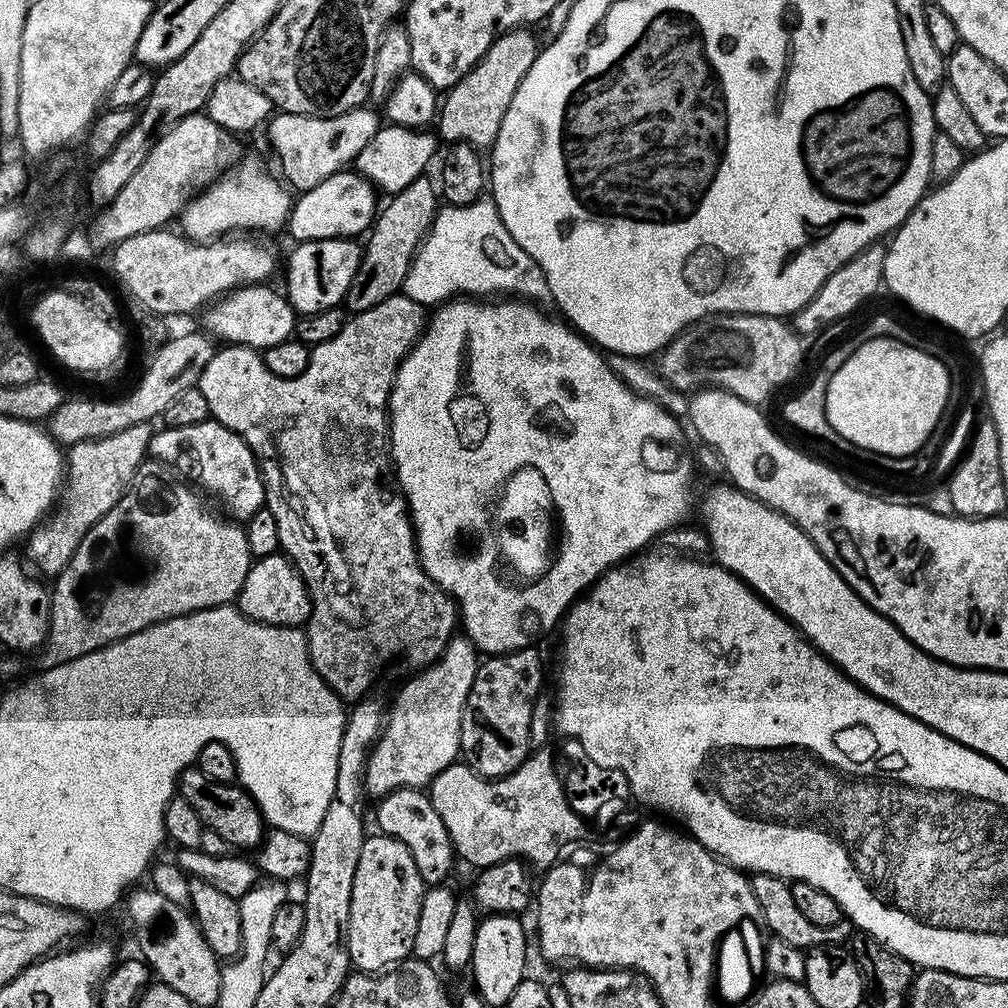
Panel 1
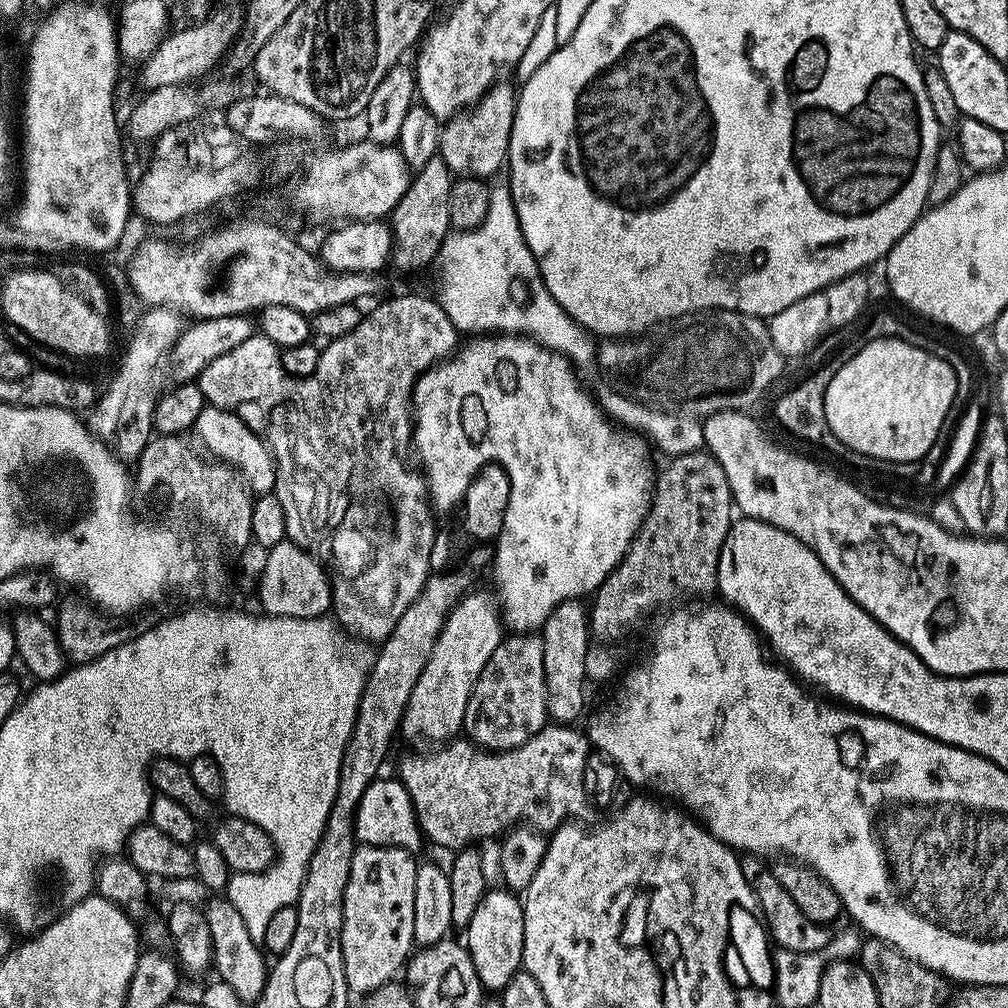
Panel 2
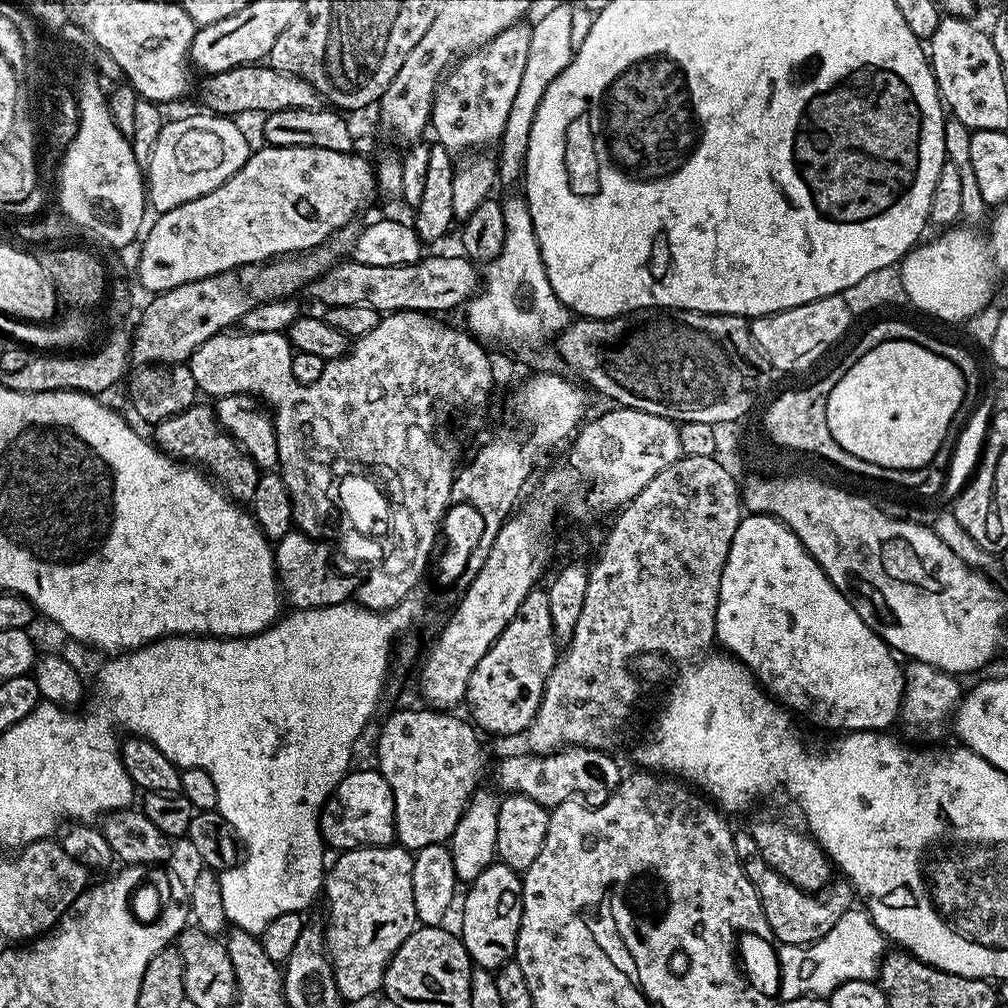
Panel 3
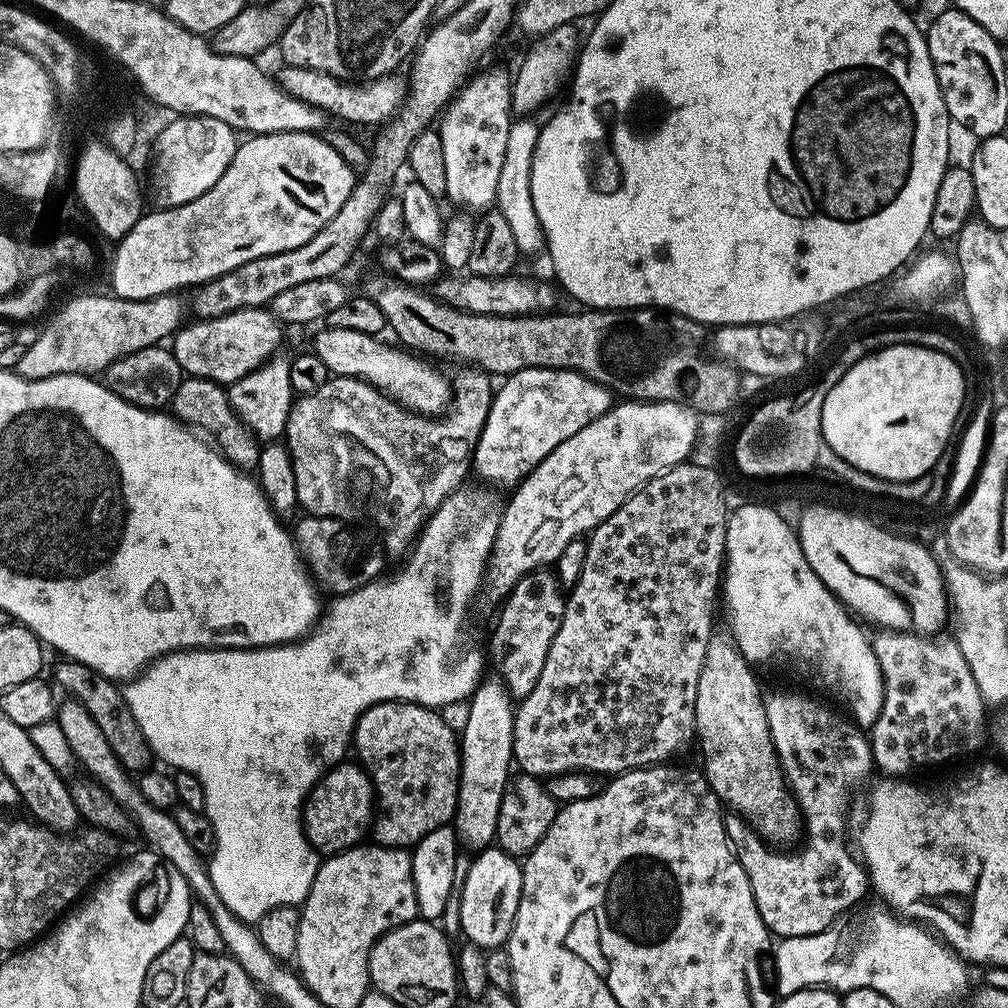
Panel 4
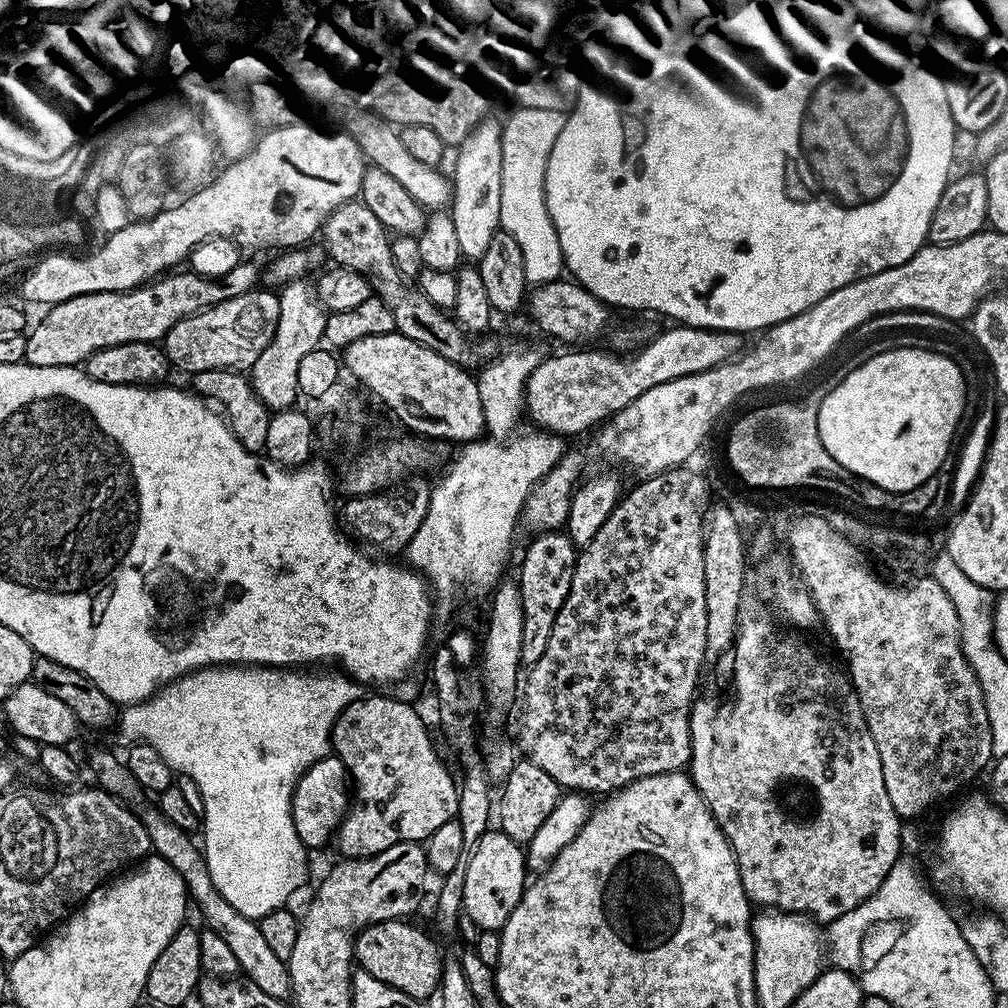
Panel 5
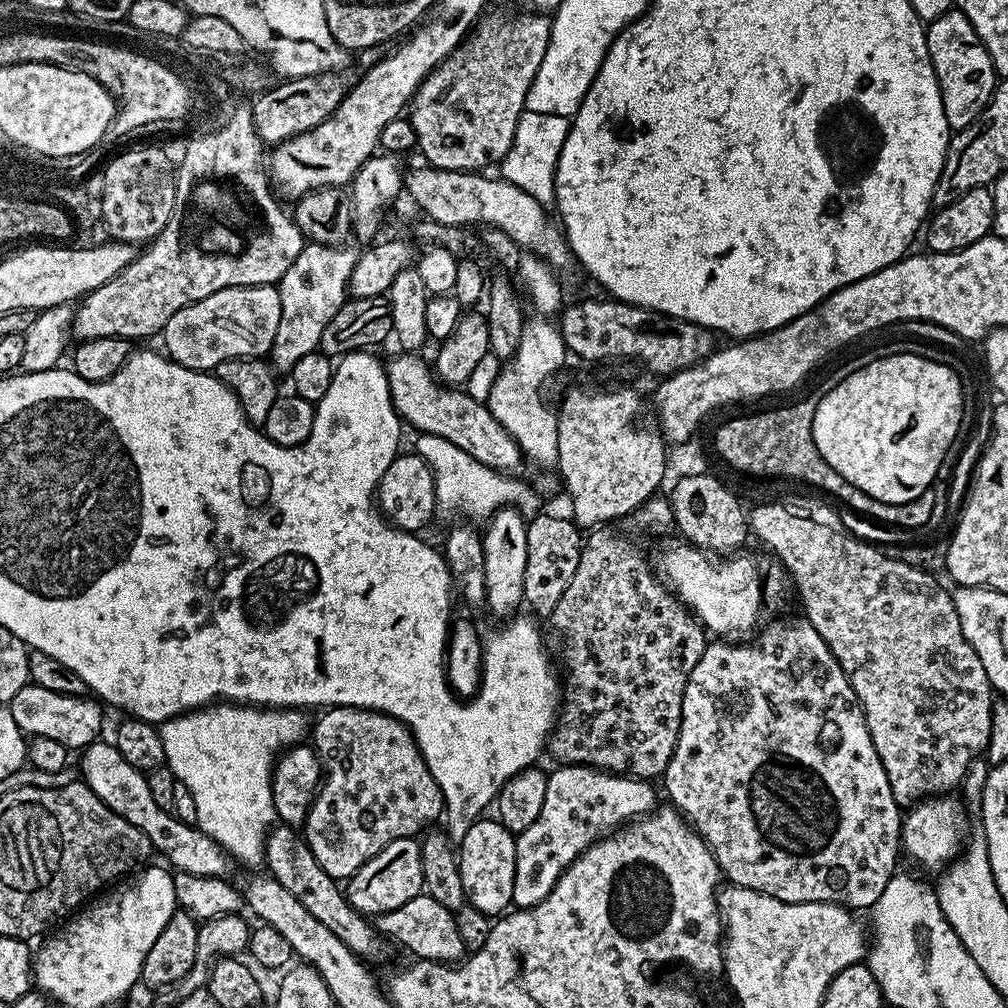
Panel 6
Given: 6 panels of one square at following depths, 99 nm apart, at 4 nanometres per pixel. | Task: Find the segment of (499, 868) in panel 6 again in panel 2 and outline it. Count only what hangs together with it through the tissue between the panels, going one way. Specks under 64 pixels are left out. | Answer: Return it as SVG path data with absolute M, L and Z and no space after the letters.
M489 890L484 893L482 902L478 902L478 910L474 910L474 914L470 918L466 929L466 947L469 954L472 955L474 962L474 970L478 974L480 983L485 989L502 990L510 982L510 978L514 978L516 972L521 971L524 959L522 958L522 946L524 945L524 905L521 897L515 892L507 890Z

